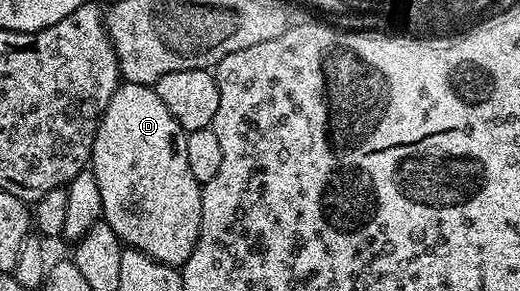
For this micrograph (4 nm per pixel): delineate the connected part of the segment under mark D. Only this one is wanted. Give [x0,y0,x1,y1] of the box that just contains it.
[89,81,202,268]

